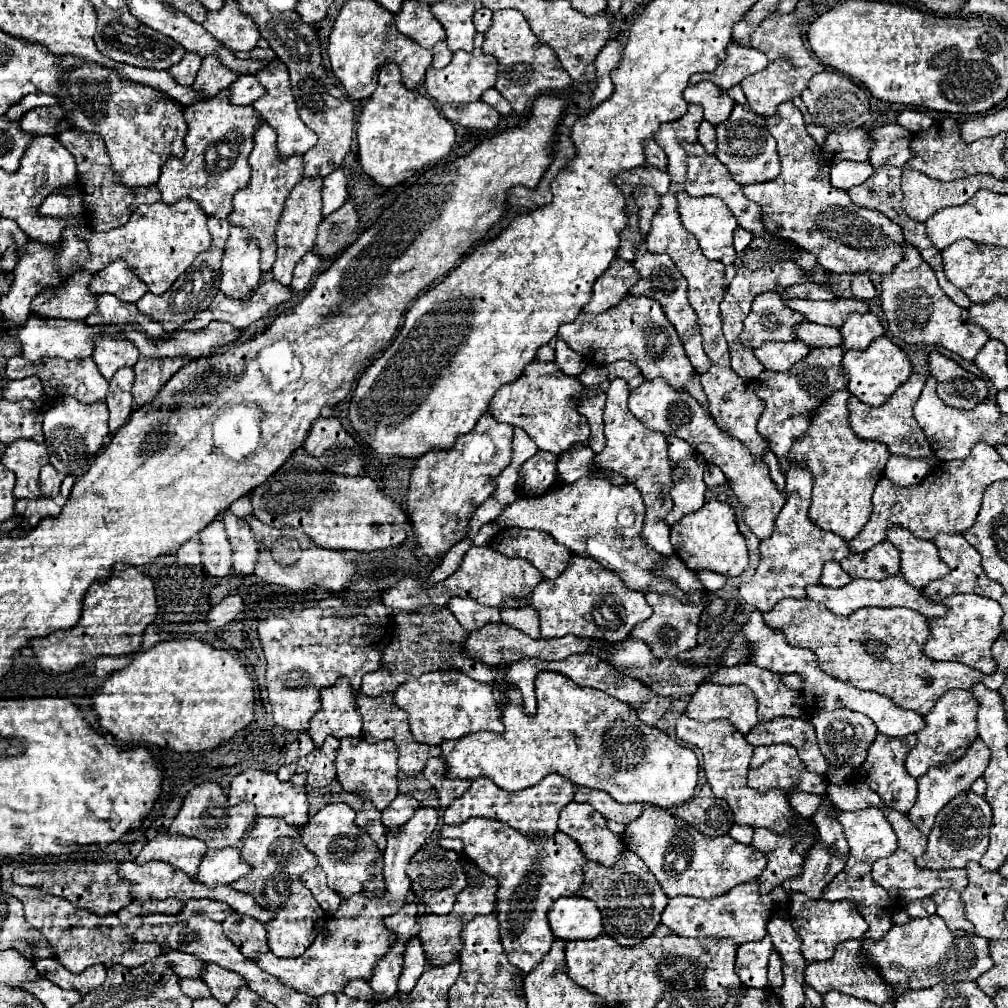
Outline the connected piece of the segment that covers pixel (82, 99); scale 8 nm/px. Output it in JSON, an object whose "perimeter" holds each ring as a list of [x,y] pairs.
{"perimeter":[[[64,55],[56,59],[56,65],[64,71],[62,89],[56,99],[70,97],[74,107],[64,109],[60,105],[54,105],[30,109],[20,119],[20,129],[24,133],[52,137],[58,137],[66,129],[98,133],[104,139],[106,153],[112,161],[112,171],[116,173],[116,181],[126,187],[158,183],[160,169],[166,159],[184,157],[186,121],[178,103],[174,103],[172,99],[164,99],[157,89],[126,81],[124,77],[116,75],[114,69],[102,67],[94,61],[80,61]]]}

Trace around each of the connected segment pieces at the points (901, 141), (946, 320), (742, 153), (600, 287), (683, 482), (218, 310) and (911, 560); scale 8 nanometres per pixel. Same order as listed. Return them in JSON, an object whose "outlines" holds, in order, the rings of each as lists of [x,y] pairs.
{"outlines":[[[[900,125],[876,127],[870,133],[870,139],[874,141],[874,145],[870,149],[868,163],[876,169],[884,167],[884,165],[902,167],[908,159],[912,159],[910,133],[900,129]]],[[[904,243],[902,261],[892,269],[890,275],[882,277],[880,285],[880,303],[886,315],[888,331],[900,341],[914,345],[940,345],[968,361],[974,361],[976,353],[988,341],[984,329],[968,321],[968,309],[960,309],[944,295],[932,267],[910,243]]],[[[734,105],[732,115],[726,123],[716,127],[716,159],[726,165],[732,179],[738,185],[750,185],[750,183],[766,183],[778,177],[780,173],[780,159],[776,153],[776,139],[768,133],[764,117],[746,111],[742,105]]],[[[616,257],[612,265],[596,279],[592,287],[592,301],[582,309],[582,313],[604,313],[628,293],[628,289],[638,281],[638,273],[630,261],[620,261]]],[[[690,457],[688,461],[676,463],[674,485],[670,491],[674,507],[666,517],[666,525],[674,525],[686,513],[692,513],[704,505],[704,491],[706,491],[706,483],[702,481],[704,465],[706,463],[702,457]]],[[[266,281],[256,289],[248,299],[232,299],[224,293],[218,293],[212,305],[198,313],[192,321],[182,325],[182,329],[198,331],[204,329],[212,321],[226,321],[230,325],[236,325],[236,329],[244,329],[250,323],[258,321],[262,315],[268,313],[268,309],[288,301],[292,297],[292,291],[278,281]]],[[[892,529],[888,539],[902,553],[902,573],[912,587],[922,589],[932,579],[942,577],[948,569],[938,557],[938,549],[932,541],[916,541],[906,529]]]]}

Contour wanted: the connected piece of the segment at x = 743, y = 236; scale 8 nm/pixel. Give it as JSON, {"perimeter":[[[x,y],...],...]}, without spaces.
{"perimeter":[[[736,229],[736,233],[734,233],[734,247],[736,247],[736,251],[744,251],[750,241],[752,241],[752,233],[748,233],[744,229]]]}

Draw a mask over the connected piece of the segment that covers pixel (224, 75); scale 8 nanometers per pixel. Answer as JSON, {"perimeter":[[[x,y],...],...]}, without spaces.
{"perimeter":[[[206,57],[192,87],[196,91],[204,91],[206,97],[214,97],[216,93],[228,89],[232,81],[236,81],[236,73],[226,69],[218,57]]]}

